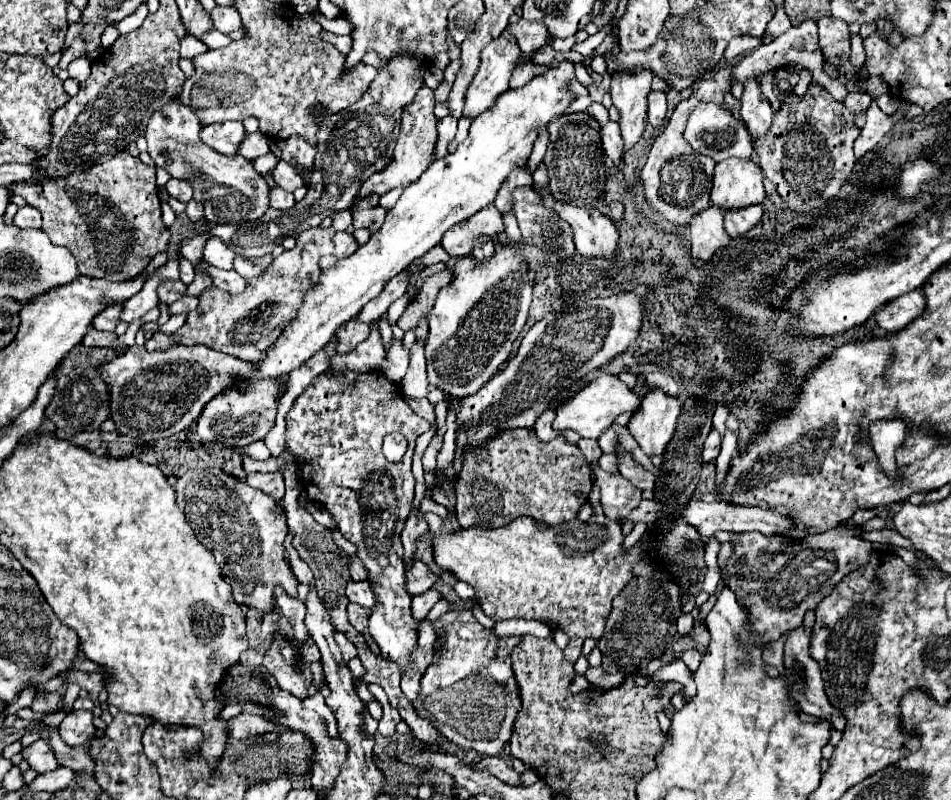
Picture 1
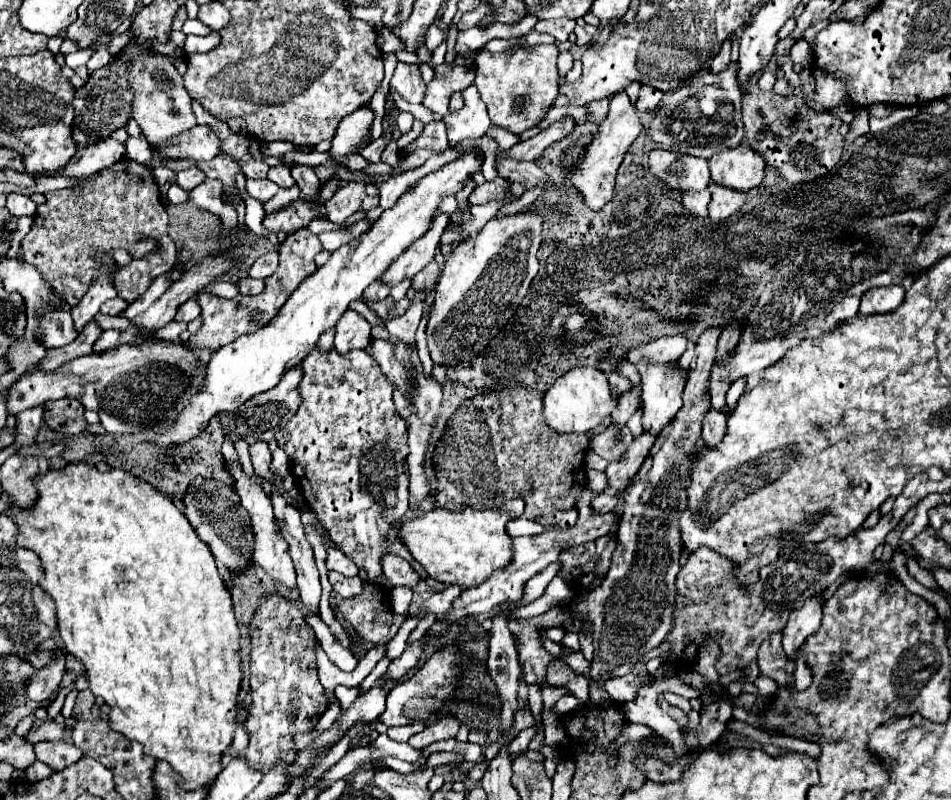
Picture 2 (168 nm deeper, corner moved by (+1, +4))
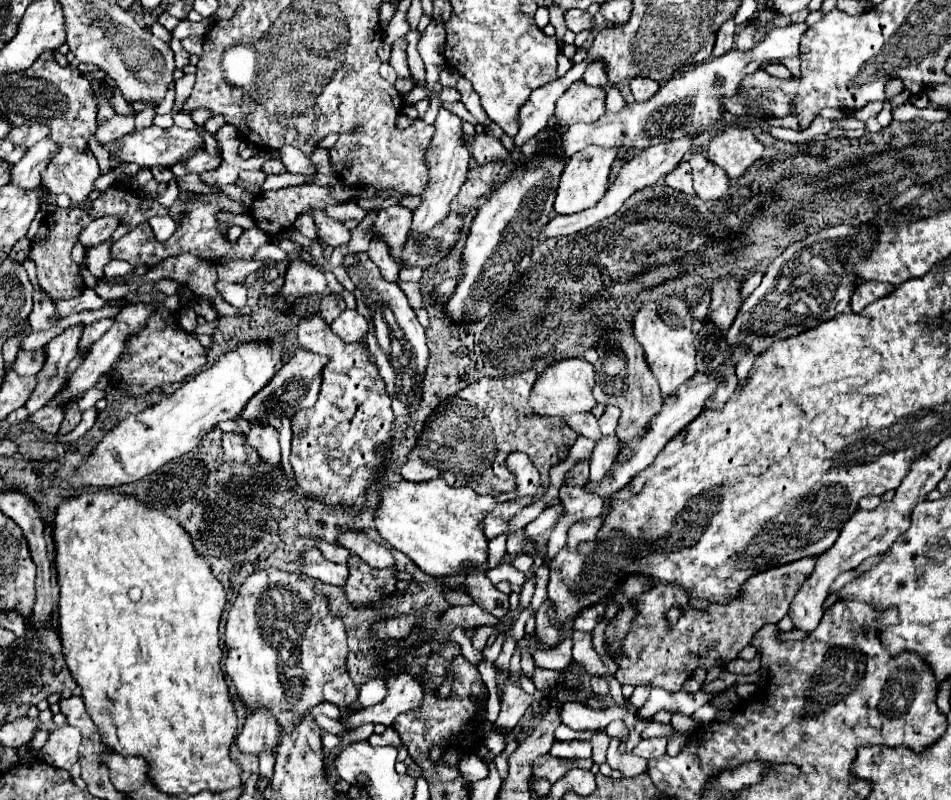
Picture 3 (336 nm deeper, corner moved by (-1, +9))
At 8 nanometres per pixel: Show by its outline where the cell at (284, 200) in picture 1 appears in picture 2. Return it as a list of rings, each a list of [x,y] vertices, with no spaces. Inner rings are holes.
[[[246,179],[246,193],[248,193],[250,197],[258,199],[260,203],[270,201],[278,191],[280,191],[280,187],[274,185],[274,181],[268,181],[268,179],[262,179],[262,181]]]

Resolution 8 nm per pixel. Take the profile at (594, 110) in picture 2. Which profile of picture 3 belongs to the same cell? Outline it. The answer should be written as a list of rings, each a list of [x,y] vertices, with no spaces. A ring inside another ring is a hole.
[[[592,60],[592,64],[588,64],[588,68],[586,68],[586,72],[584,72],[582,78],[586,80],[588,86],[600,86],[600,88],[604,88],[606,82],[608,82],[608,78],[604,74],[604,62],[602,60]]]

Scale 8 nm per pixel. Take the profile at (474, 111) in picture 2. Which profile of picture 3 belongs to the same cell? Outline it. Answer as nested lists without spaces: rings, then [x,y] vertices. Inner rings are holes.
[[[440,106],[438,118],[436,118],[436,134],[432,136],[432,144],[428,146],[428,152],[424,156],[426,164],[428,164],[428,188],[424,188],[424,192],[420,194],[422,202],[414,210],[412,232],[428,232],[436,224],[440,224],[450,210],[450,200],[458,194],[460,186],[464,184],[470,154],[462,142],[462,134],[464,134],[462,132],[462,120],[456,114],[452,114],[450,110]]]

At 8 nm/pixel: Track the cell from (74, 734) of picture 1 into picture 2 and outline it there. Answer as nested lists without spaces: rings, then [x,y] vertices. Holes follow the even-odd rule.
[[[50,719],[42,727],[38,727],[36,731],[30,731],[26,737],[32,743],[38,743],[38,741],[56,741],[56,739],[64,739],[66,731],[68,731],[66,725],[60,725],[54,719]]]

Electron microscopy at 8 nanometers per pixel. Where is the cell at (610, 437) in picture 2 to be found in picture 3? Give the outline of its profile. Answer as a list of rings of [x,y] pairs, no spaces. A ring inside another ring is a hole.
[[[584,414],[584,416],[566,416],[564,422],[576,432],[582,434],[594,442],[600,440],[600,430],[598,430],[598,422],[592,414]]]

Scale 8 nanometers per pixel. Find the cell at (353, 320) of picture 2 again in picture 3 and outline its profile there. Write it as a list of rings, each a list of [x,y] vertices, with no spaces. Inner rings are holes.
[[[346,308],[338,318],[334,318],[330,328],[346,344],[360,342],[366,336],[366,318],[358,310]]]

